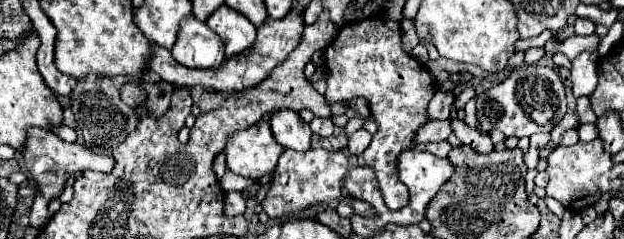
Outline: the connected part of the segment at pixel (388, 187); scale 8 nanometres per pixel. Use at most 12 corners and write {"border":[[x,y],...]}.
{"border":[[365,18],[325,48],[325,100],[369,102],[357,156],[391,210],[409,202],[399,152],[427,122],[435,80],[399,22]]}

